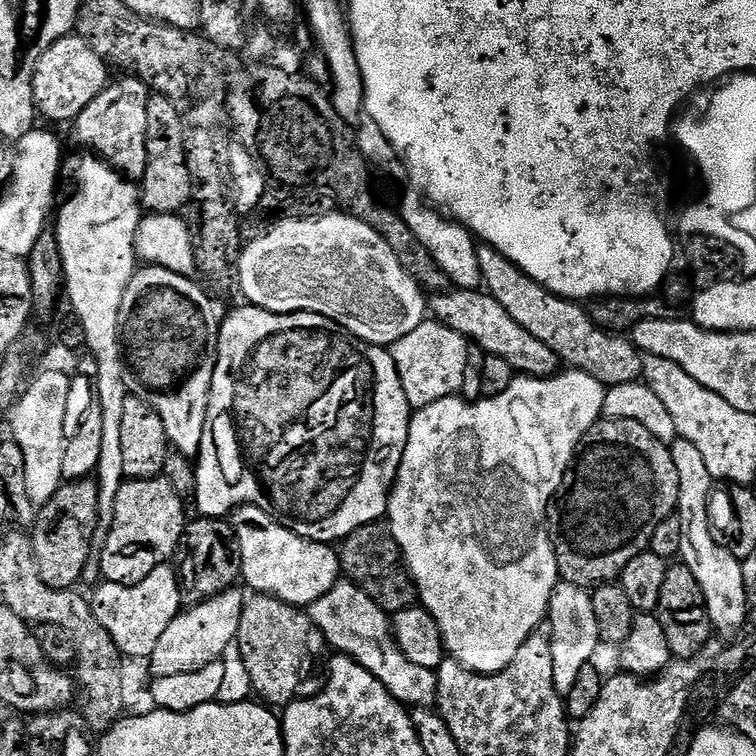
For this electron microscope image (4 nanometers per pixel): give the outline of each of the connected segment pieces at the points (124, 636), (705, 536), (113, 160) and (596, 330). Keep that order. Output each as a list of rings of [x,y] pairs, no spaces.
[[[171,563],[158,566],[151,574],[146,574],[137,584],[101,583],[101,588],[90,596],[94,618],[110,634],[125,657],[151,657],[158,638],[166,634],[166,626],[182,611],[182,589],[178,572]]]
[[[677,438],[670,445],[674,466],[678,469],[678,514],[682,518],[682,563],[698,578],[710,614],[710,622],[717,633],[736,632],[748,620],[748,584],[744,581],[745,565],[734,558],[731,547],[716,541],[712,520],[708,517],[708,503],[712,500],[714,481],[702,453],[692,443]]]
[[[124,78],[128,80],[120,80],[109,83],[108,87],[102,90],[102,94],[98,94],[98,98],[94,98],[94,102],[90,102],[90,106],[86,106],[86,110],[82,110],[82,114],[77,116],[74,121],[76,127],[76,140],[84,148],[89,148],[89,153],[95,154],[104,163],[116,169],[121,176],[136,182],[143,177],[146,170],[146,162],[148,155],[146,154],[146,106],[150,89],[147,85],[137,78]]]
[[[487,246],[477,247],[478,266],[484,275],[483,287],[522,326],[530,330],[538,342],[546,342],[550,350],[569,369],[590,374],[598,378],[605,389],[637,383],[644,375],[644,356],[631,339],[620,334],[604,332],[592,321],[591,315],[584,312],[579,303],[556,296],[546,290],[534,278],[530,278],[514,262],[507,260],[502,253]]]

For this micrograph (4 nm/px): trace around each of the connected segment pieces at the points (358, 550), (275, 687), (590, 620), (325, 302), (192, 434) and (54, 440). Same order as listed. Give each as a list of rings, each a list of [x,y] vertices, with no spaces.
[[[387,523],[367,524],[342,541],[338,548],[340,567],[343,575],[358,585],[379,608],[389,614],[395,614],[413,607],[417,603],[418,593],[408,566],[404,563],[404,555]]]
[[[249,595],[242,610],[238,643],[242,662],[246,662],[250,673],[253,693],[261,701],[272,706],[287,706],[319,694],[322,676],[316,671],[319,668],[321,671],[325,663],[326,645],[324,635],[305,609],[282,602],[276,596]]]
[[[563,582],[556,585],[554,594],[548,603],[547,619],[552,620],[552,657],[554,658],[554,680],[556,688],[562,694],[568,693],[578,682],[582,666],[593,663],[597,658],[596,647],[601,647],[600,619],[596,617],[596,607],[592,601],[592,592]]]
[[[347,214],[321,215],[316,219],[280,221],[265,236],[243,245],[238,272],[240,288],[249,305],[265,312],[313,312],[333,320],[352,336],[368,344],[391,346],[426,320],[426,293],[394,258],[394,250],[366,222]]]
[[[141,267],[122,294],[122,306],[118,314],[120,350],[126,365],[126,383],[129,393],[145,400],[162,418],[169,445],[189,458],[201,455],[206,444],[204,427],[208,417],[208,403],[212,379],[216,369],[218,338],[221,321],[216,320],[216,308],[212,300],[195,284],[192,276],[183,276],[165,268]]]
[[[41,371],[39,375],[21,391],[10,412],[10,436],[22,450],[24,459],[26,494],[36,506],[47,503],[65,483],[62,474],[62,454],[66,443],[64,427],[68,424],[68,395],[72,392],[73,383],[66,374]]]

